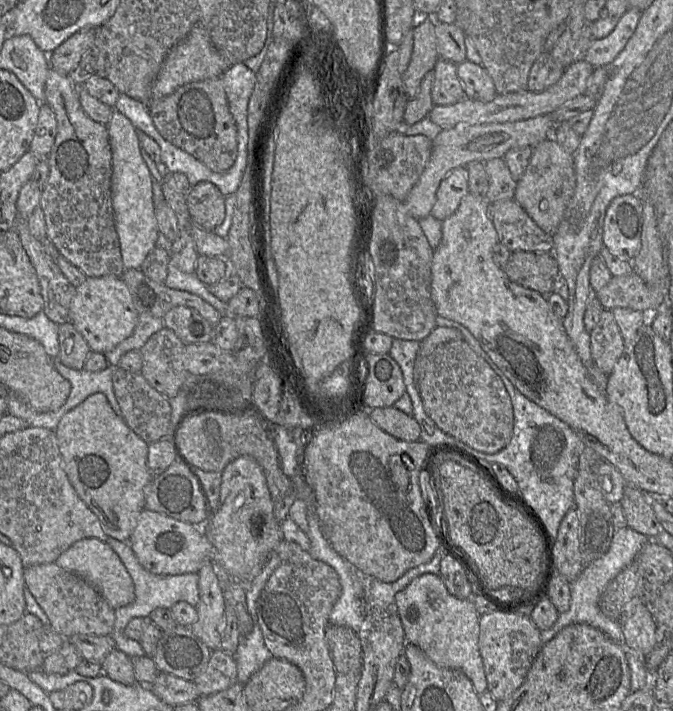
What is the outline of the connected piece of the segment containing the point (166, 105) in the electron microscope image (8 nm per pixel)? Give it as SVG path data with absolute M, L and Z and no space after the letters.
M221 77L195 81L148 103L153 123L161 136L203 163L215 173L231 168L237 156L237 128L229 110Z

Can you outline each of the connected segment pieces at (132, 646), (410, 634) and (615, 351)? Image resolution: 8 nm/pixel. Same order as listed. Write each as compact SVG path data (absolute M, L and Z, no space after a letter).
M109 537L106 543L117 553L126 570L130 574L134 587L135 599L132 603L115 609L114 629L111 637L115 641L116 649L125 653L129 657L145 655L144 649L138 641L130 639L125 636L124 630L128 622L133 618L149 619L150 613L156 608L171 607L177 602L184 601L196 607L199 602L198 589L198 573L185 573L179 575L159 575L146 570L136 558L129 542L119 541L115 538Z
M425 573L396 593L395 606L408 643L420 648L437 666L463 672L478 695L487 690L478 648L480 615L471 599L454 597L448 592L440 575Z
M606 309L602 311L599 322L590 332L590 341L591 356L596 366L609 375L625 347L612 311Z

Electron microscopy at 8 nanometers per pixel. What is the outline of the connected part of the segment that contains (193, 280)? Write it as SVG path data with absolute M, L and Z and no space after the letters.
M171 259L168 263L167 277L164 285L171 289L186 291L197 295L213 306L221 315L229 314L229 306L227 303L215 297L209 291L209 288L203 284L194 273L184 273L180 271L171 263Z

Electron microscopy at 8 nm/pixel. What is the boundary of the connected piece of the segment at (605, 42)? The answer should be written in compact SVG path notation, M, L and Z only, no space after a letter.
M628 8L608 36L594 40L583 55L584 59L594 68L606 67L612 63L635 32L641 15L642 11Z

